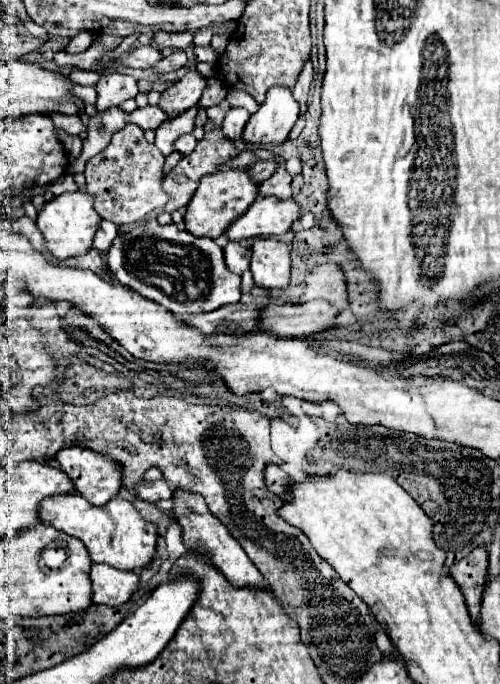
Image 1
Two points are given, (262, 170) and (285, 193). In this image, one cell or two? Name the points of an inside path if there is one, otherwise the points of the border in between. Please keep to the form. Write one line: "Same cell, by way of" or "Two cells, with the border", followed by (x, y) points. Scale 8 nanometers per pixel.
Two cells, with the border (259, 184), (269, 179), (269, 177), (271, 177), (271, 175), (273, 175), (273, 173), (275, 172), (275, 159)

